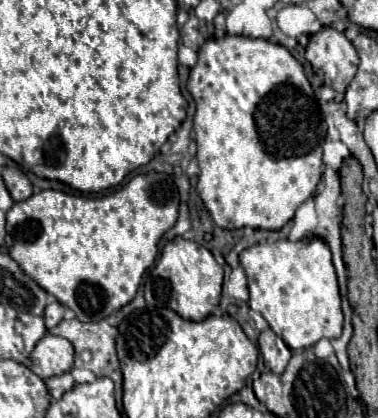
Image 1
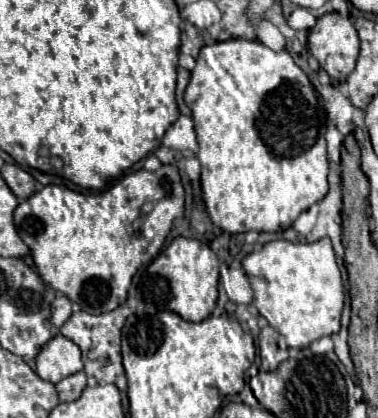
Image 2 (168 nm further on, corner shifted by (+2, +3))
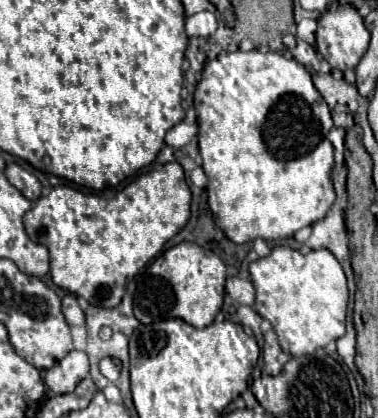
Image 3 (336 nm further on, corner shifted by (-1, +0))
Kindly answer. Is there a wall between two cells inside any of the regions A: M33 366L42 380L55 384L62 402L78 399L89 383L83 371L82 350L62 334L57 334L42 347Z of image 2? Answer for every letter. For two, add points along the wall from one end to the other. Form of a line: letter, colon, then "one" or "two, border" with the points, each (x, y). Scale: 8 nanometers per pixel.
A: two, border (82, 371), (76, 371), (63, 377), (55, 385)

